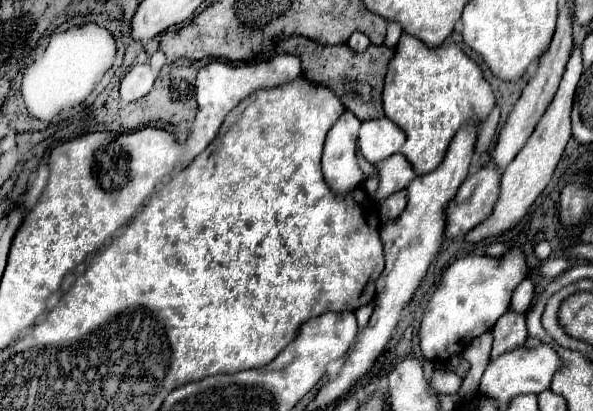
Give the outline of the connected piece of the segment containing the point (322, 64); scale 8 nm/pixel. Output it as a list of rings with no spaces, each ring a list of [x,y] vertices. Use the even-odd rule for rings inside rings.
[[[291,36],[291,38],[281,38],[275,42],[275,52],[291,52],[299,54],[301,64],[303,64],[303,76],[309,82],[321,84],[337,94],[345,110],[353,112],[359,120],[369,120],[369,118],[381,118],[383,114],[383,104],[381,104],[381,90],[383,90],[383,80],[387,72],[387,64],[393,58],[393,48],[387,46],[369,46],[365,52],[353,52],[347,44],[341,46],[321,46],[309,38],[303,36]],[[353,82],[363,82],[373,88],[371,100],[365,100],[353,92]]]

